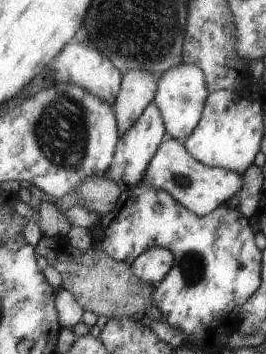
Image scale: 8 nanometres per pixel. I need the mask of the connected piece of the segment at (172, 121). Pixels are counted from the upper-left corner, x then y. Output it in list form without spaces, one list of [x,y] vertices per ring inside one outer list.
[[[180,64],[167,70],[157,81],[157,93],[154,103],[164,117],[165,130],[173,139],[180,140],[182,144],[194,127],[201,122],[202,111],[205,111],[206,99],[209,98],[209,87],[206,83],[205,73],[196,65]]]

